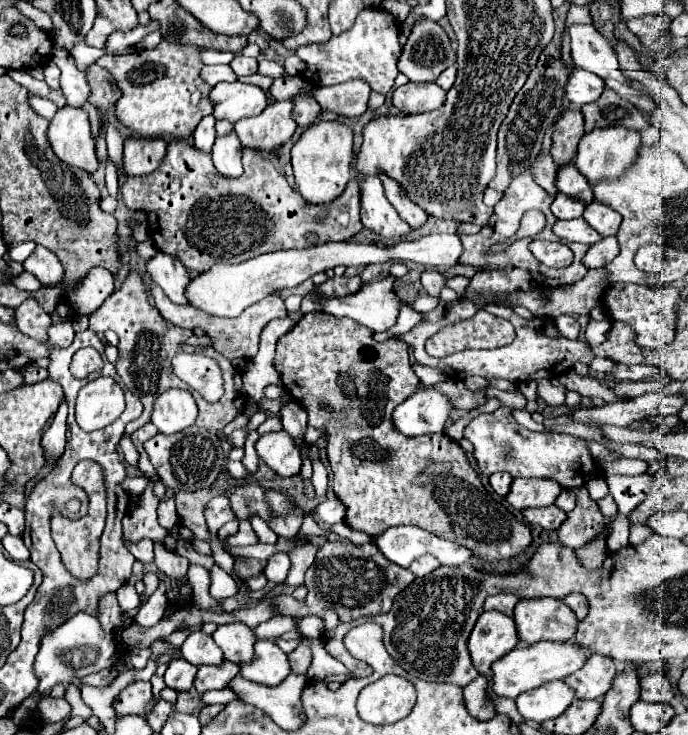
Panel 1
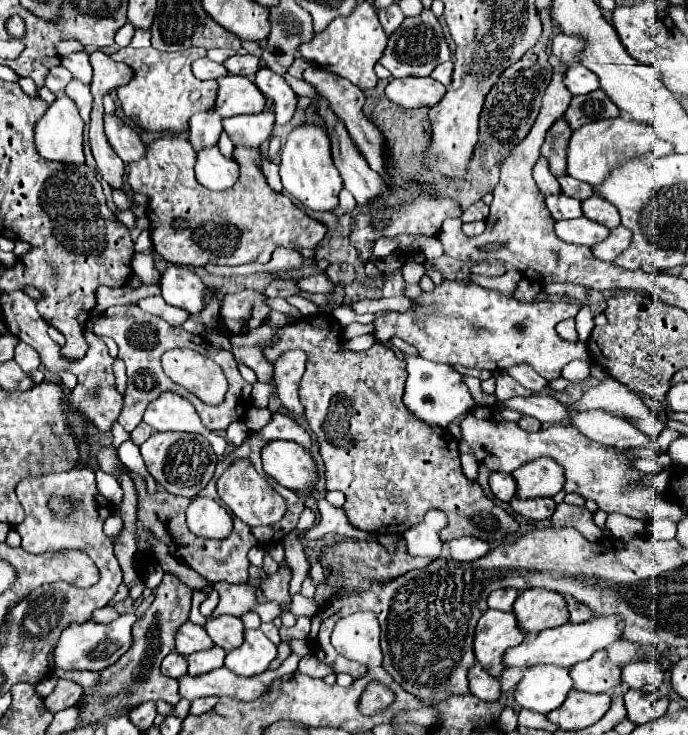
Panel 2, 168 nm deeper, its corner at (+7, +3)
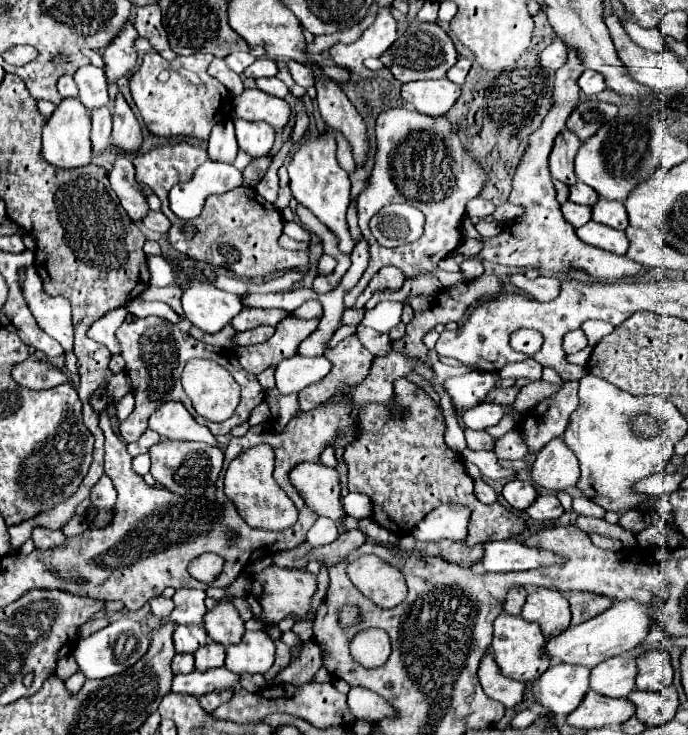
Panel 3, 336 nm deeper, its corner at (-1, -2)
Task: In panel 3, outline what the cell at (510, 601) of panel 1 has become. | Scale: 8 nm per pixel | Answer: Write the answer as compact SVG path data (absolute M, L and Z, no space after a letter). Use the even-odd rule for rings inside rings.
M512 588L512 592L508 592L506 602L504 602L504 612L506 614L520 614L524 602L526 602L528 590L526 588Z

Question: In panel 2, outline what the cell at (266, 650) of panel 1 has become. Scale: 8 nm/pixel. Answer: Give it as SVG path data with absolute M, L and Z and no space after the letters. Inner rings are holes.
M246 631L244 643L226 653L224 665L244 677L260 675L268 669L270 661L276 657L276 645L260 631Z

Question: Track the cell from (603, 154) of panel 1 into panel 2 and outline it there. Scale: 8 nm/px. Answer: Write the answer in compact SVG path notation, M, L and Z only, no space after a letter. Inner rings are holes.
M624 117L586 123L584 127L580 127L580 131L572 133L568 147L568 175L592 187L598 187L616 167L652 151L656 139L658 137L652 133L652 127Z

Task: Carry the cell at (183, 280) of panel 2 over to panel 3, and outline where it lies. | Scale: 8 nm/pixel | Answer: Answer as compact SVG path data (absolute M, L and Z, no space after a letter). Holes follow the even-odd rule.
M192 282L182 294L182 308L186 320L202 332L214 334L240 312L242 300L208 282Z

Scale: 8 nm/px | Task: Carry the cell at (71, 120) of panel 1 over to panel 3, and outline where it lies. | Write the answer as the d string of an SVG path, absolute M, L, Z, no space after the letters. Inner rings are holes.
M66 98L48 118L42 134L42 156L58 168L80 168L90 164L90 114L78 98Z

